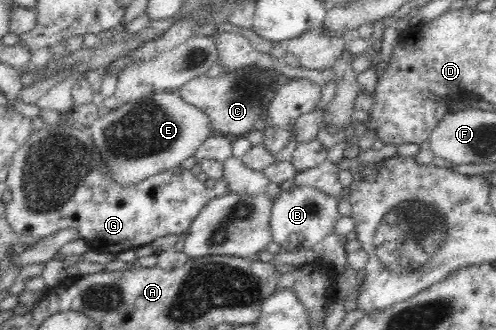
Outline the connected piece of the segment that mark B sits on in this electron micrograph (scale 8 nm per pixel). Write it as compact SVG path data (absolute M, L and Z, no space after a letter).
M296 186L287 191L281 191L274 200L269 212L269 229L271 241L276 242L282 250L298 251L312 249L314 244L323 240L339 220L337 211L338 197L333 197L311 186Z

